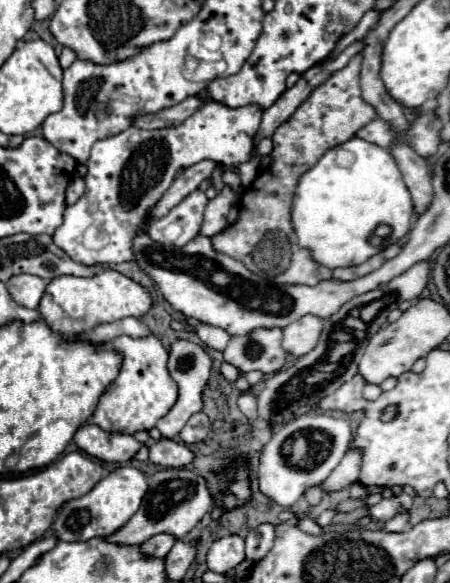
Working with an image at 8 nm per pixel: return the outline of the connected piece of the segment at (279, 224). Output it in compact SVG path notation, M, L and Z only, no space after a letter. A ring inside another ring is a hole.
M356 54L342 70L334 72L324 84L320 84L272 136L272 166L258 174L238 204L238 220L224 232L212 238L218 252L224 252L248 266L254 274L268 278L272 284L306 284L316 286L322 280L332 278L332 270L320 266L308 248L298 246L294 226L290 220L292 196L296 184L304 172L308 172L324 152L340 146L356 136L356 132L374 120L378 114L372 104L360 96L360 64L362 54Z

